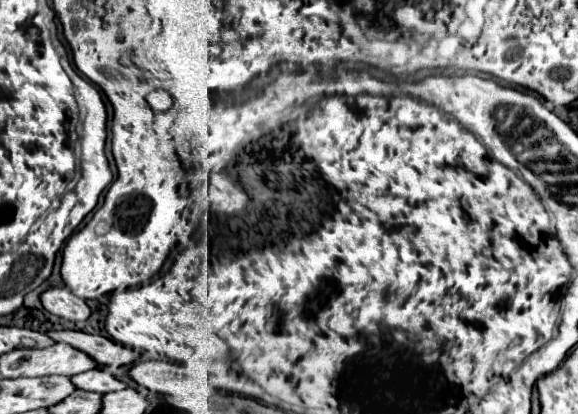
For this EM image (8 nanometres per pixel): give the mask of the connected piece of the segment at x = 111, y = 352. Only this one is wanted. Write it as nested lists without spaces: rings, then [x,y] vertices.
[[[52,331],[48,335],[58,343],[62,341],[84,351],[98,365],[106,365],[106,367],[128,367],[128,365],[134,365],[140,357],[138,351],[126,345],[120,345],[104,335],[90,335],[82,331]]]

